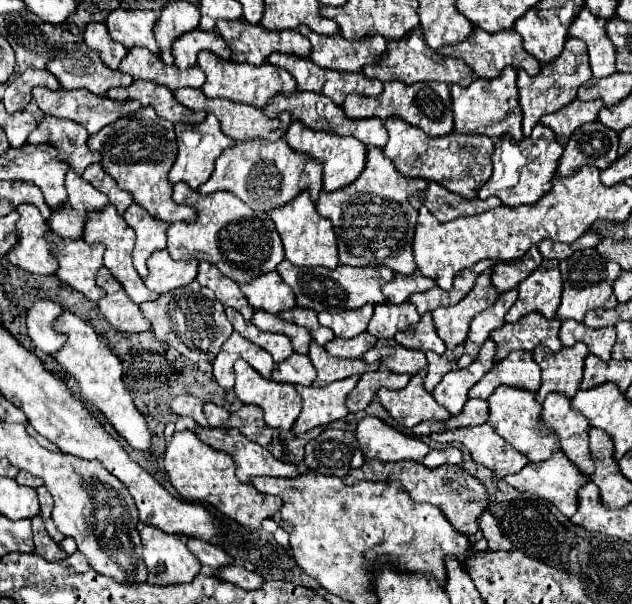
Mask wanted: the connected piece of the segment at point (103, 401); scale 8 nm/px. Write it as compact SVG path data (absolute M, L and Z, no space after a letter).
M62 313L54 321L54 331L64 333L68 339L60 351L56 351L52 357L58 361L58 365L76 379L82 391L82 399L92 405L96 411L100 411L106 421L128 441L134 449L148 449L150 447L150 431L146 425L146 419L132 403L132 397L128 389L122 383L122 365L118 357L98 339L96 331L82 321L74 313Z

